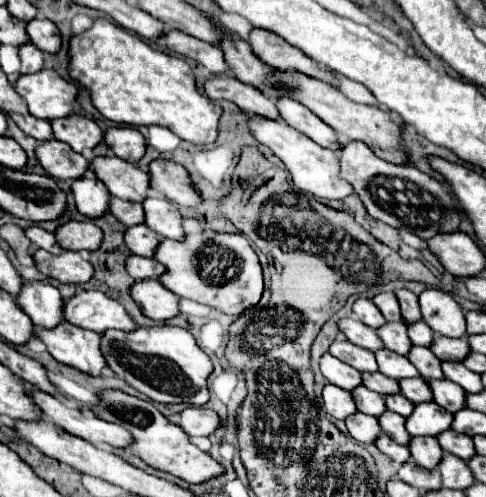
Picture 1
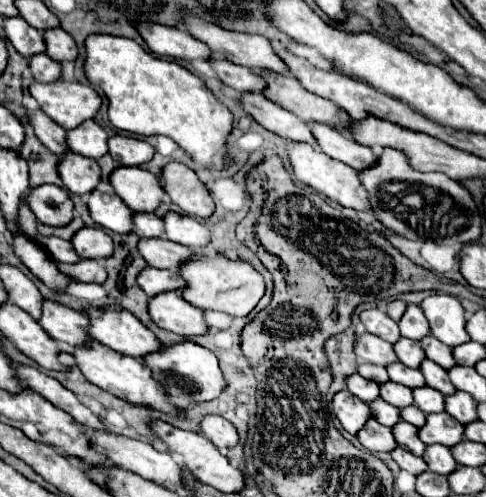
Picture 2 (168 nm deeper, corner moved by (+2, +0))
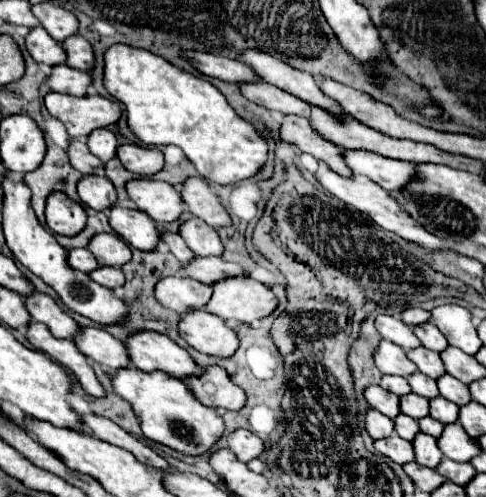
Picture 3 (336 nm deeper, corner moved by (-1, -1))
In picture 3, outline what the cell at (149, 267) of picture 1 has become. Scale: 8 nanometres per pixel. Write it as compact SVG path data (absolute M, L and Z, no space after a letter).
M165 277L157 283L155 297L163 307L183 315L193 309L205 309L211 299L211 285L203 285L189 277Z

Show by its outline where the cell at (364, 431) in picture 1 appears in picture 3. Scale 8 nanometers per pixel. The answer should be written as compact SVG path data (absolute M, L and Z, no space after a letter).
M391 435L391 437L387 437L387 439L375 441L375 449L377 449L381 455L393 459L393 461L399 463L399 465L405 465L405 463L415 461L415 451L413 451L411 443L407 443L407 441L401 439L399 435Z

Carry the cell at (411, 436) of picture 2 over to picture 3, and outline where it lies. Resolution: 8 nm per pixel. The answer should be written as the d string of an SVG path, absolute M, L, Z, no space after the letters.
M419 433L413 441L413 449L415 449L415 457L417 457L419 465L435 469L443 459L443 453L437 447L437 439L431 437L431 435Z

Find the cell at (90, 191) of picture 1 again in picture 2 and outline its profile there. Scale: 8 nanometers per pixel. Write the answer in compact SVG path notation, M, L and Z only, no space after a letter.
M92 190L92 194L88 194L88 210L90 216L96 224L118 232L118 234L126 234L132 232L132 210L128 206L124 206L124 202L116 196L116 194L106 194L106 192L98 192Z

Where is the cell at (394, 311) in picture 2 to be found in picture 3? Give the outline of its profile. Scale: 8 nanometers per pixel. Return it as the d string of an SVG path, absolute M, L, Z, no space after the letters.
M411 307L407 311L403 311L401 319L407 323L407 325L423 325L423 323L429 323L431 321L431 313L429 311L423 311L419 307Z

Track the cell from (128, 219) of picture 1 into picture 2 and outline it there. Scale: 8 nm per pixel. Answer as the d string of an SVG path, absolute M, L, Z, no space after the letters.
M136 214L132 216L132 224L138 236L142 238L152 238L152 236L162 236L164 238L164 226L162 220L156 214Z

